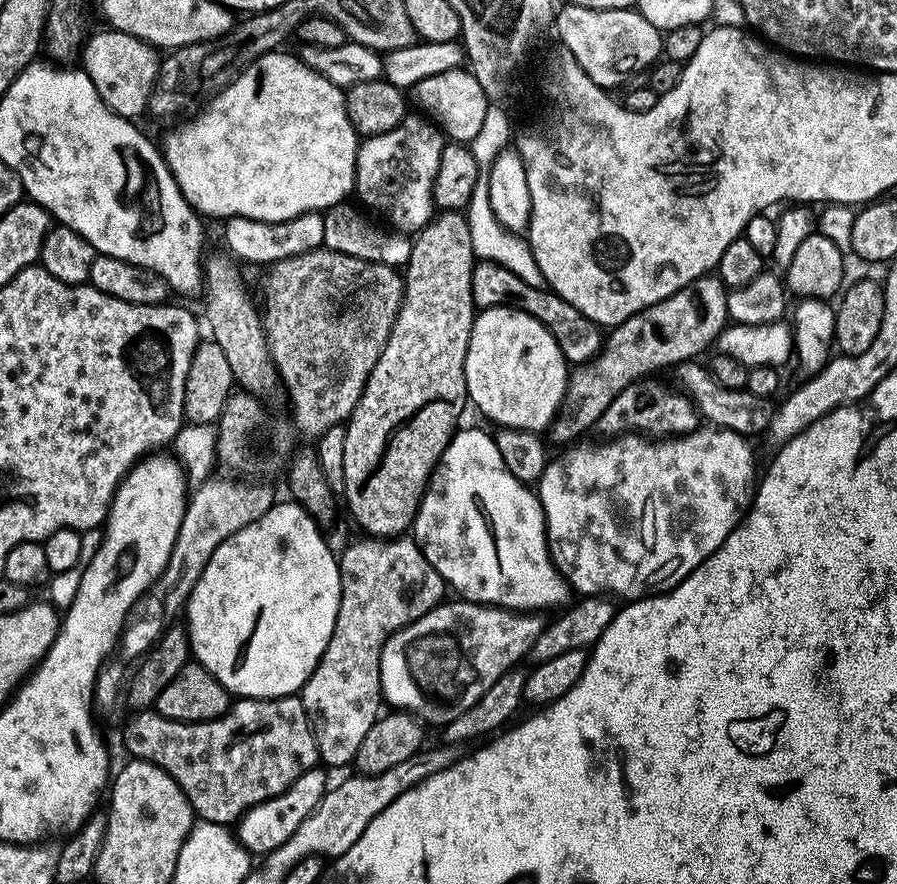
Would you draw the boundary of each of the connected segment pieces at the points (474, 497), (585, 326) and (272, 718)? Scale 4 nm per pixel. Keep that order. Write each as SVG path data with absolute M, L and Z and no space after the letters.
M461 427L452 437L428 479L428 488L420 499L410 532L426 562L430 562L445 585L465 601L529 614L543 613L543 608L560 610L569 603L570 585L548 553L548 531L539 495L506 470L495 439L480 428Z
M493 260L479 261L472 268L472 289L477 309L517 308L518 311L530 314L538 322L542 322L542 326L546 326L546 330L550 330L550 334L558 342L569 365L575 366L596 359L596 354L602 347L601 325L586 318L586 314L570 306L570 302L566 302L557 292L547 287L530 286L530 282L522 282L522 278L514 274L514 270Z
M296 694L274 696L271 698L240 698L229 707L228 713L225 716L219 716L216 720L200 720L196 724L186 724L182 720L171 720L170 718L161 716L155 710L136 710L131 715L132 717L129 718L128 725L124 728L124 748L129 752L127 755L133 760L145 760L151 764L156 764L162 770L166 770L166 774L170 774L170 778L174 778L174 782L178 782L178 786L184 791L188 801L192 803L193 813L200 820L209 820L215 824L223 824L225 826L235 825L240 817L245 812L249 812L254 805L261 804L278 794L282 794L299 776L306 774L306 770L315 768L318 764L316 736L313 734L312 726L308 722L308 715L304 709L303 699Z

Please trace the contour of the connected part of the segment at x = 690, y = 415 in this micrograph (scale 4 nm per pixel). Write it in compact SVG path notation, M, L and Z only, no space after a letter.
M645 378L626 386L610 406L598 418L595 431L601 432L601 437L615 438L625 434L643 434L649 438L667 438L669 436L685 436L701 427L702 417L696 410L696 405L688 397L687 391L663 384L660 378Z

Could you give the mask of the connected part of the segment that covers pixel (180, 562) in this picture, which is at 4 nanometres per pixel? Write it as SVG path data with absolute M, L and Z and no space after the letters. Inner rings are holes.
M212 474L208 480L202 482L200 488L189 495L182 526L178 530L178 538L170 554L170 562L166 562L166 570L152 583L151 595L132 609L126 621L123 633L128 635L128 644L132 644L132 648L136 648L136 644L150 644L148 640L155 645L152 632L161 632L165 627L164 615L167 614L168 608L176 608L179 604L181 607L187 601L214 550L218 550L218 546L222 546L226 538L238 534L242 526L250 526L250 522L262 518L262 514L272 508L274 497L271 490L264 485L267 483L249 482L231 475L218 475ZM153 594L156 596L152 596Z

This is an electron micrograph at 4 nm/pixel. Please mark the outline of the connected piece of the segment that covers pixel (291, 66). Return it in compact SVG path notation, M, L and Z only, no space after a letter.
M285 50L268 52L258 57L255 61L237 72L227 85L221 88L211 98L212 101L197 114L193 120L172 128L164 136L162 151L164 163L176 179L176 184L182 190L186 202L201 217L213 216L219 222L227 222L232 216L242 218L254 218L258 222L286 222L298 218L307 212L324 212L336 204L343 204L353 195L356 186L356 149L358 147L358 133L346 114L346 102L344 92L334 82L322 78L314 70L310 70L300 61L299 55L292 56Z

